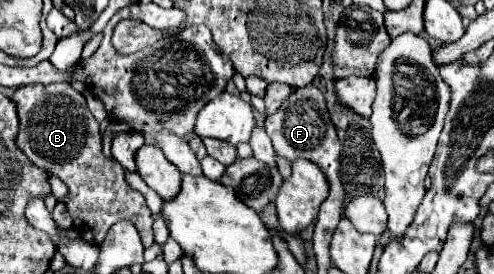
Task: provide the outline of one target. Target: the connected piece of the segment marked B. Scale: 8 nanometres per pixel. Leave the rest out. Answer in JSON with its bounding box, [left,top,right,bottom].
[16,83,154,247]

